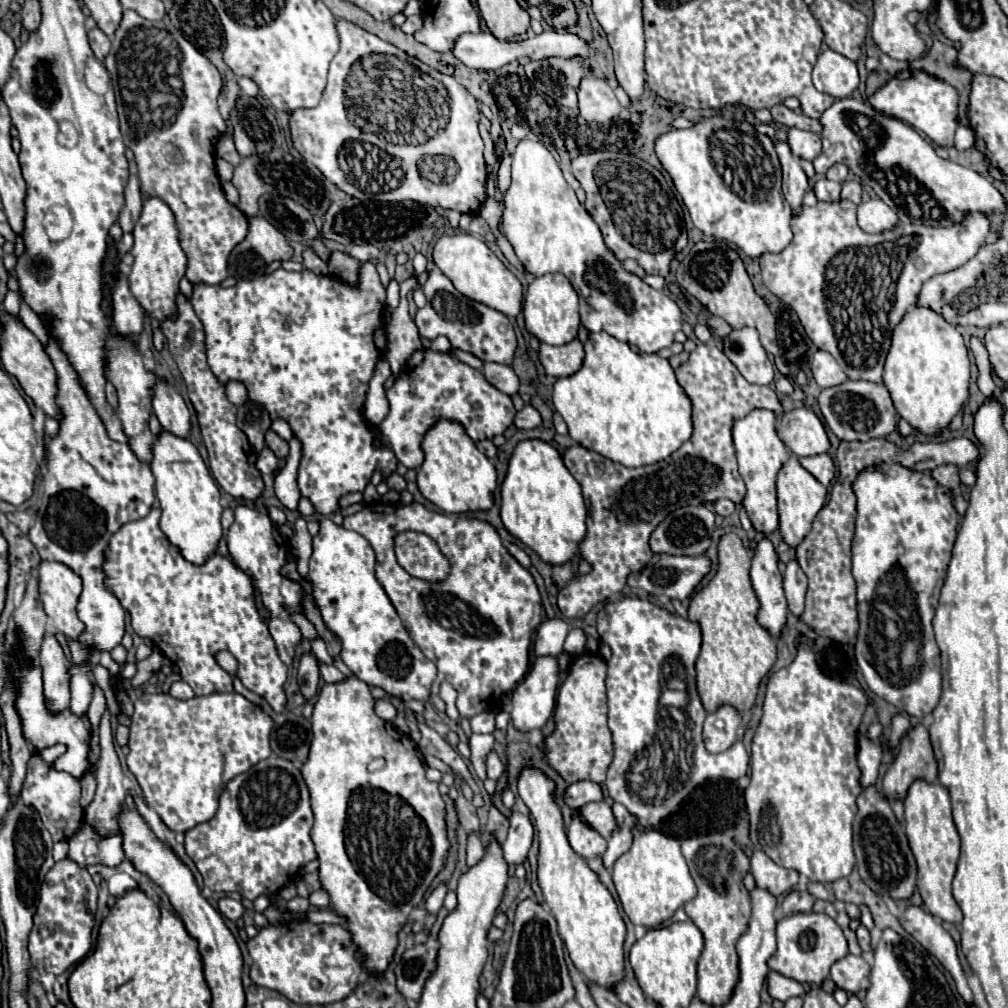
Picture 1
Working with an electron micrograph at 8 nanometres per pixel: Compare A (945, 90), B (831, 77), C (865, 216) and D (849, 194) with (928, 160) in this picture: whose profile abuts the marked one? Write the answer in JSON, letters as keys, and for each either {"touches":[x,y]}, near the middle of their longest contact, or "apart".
{"A":{"touches":[903,122]},"B":{"touches":[845,97]},"C":{"touches":[888,206]},"D":{"touches":[859,181]}}

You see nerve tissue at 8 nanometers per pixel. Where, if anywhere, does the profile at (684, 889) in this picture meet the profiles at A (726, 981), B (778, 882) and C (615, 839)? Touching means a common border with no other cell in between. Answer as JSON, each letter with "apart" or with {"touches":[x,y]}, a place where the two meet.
{"A":{"touches":[691,876]},"B":"apart","C":{"touches":[625,851]}}

